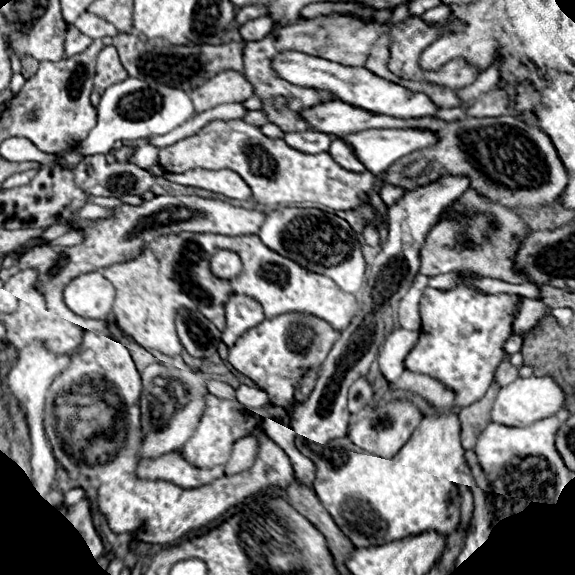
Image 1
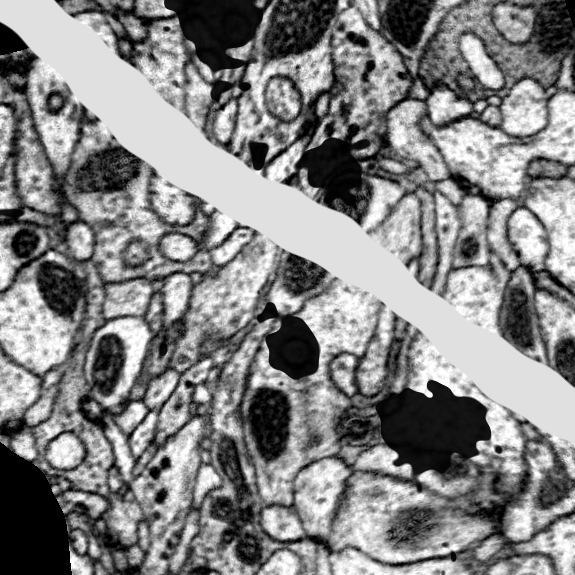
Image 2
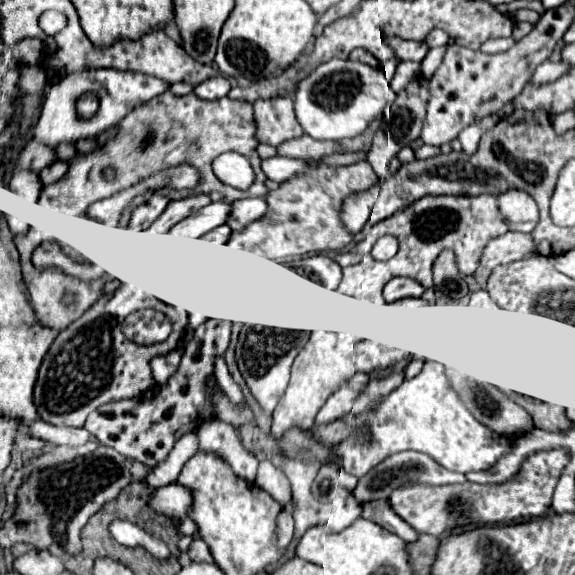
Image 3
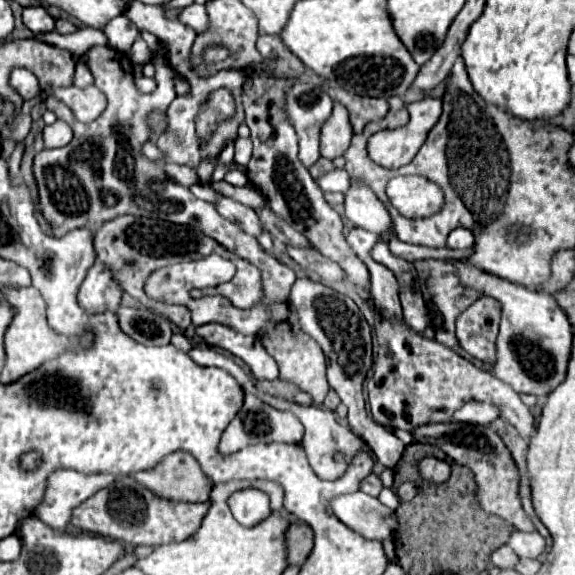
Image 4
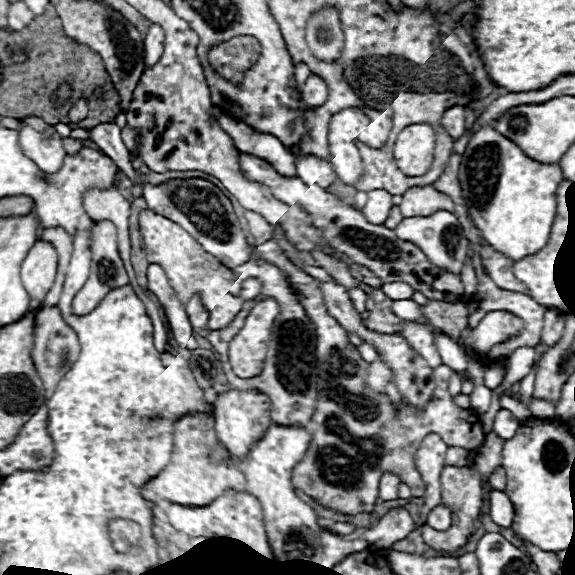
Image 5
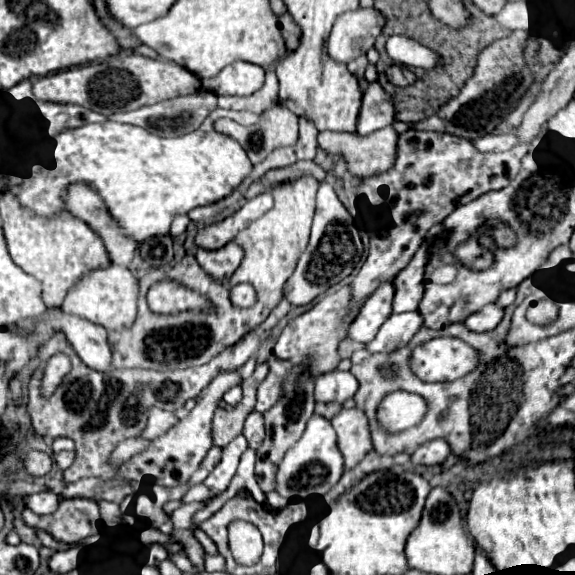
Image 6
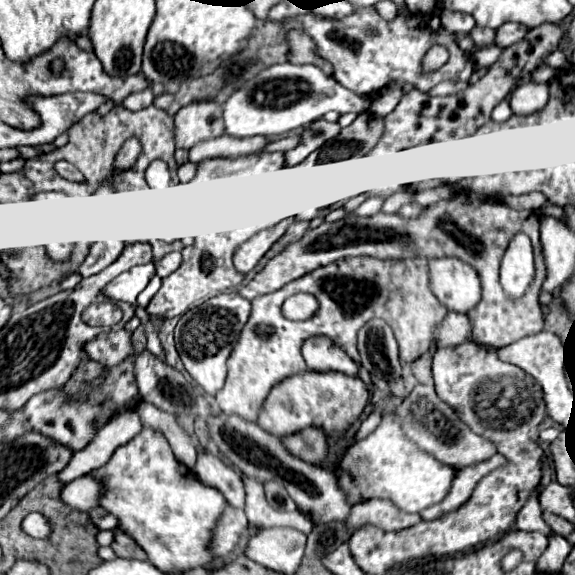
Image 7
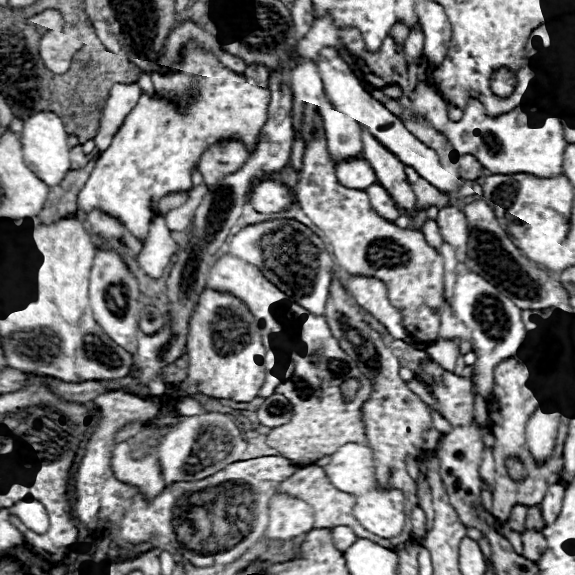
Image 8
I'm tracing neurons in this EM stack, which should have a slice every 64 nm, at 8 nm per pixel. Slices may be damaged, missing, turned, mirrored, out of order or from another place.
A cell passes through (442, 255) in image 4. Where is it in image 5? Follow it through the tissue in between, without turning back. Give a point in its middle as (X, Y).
(301, 72)

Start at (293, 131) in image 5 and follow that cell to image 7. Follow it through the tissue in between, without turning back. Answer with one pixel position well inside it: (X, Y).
(40, 347)

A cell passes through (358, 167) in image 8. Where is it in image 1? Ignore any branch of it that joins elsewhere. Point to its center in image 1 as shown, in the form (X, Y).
(344, 158)

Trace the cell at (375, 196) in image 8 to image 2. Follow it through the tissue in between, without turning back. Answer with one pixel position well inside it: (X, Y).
(222, 256)

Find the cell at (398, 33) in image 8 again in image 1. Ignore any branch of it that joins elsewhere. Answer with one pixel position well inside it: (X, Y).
(436, 16)

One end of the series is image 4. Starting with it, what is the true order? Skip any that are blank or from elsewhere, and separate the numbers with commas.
4, 5, 6, 2, 3, 7, 1, 8

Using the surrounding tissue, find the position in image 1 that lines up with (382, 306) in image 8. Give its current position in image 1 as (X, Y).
(215, 179)

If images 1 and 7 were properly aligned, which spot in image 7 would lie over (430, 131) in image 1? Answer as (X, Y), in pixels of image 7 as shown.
(82, 294)

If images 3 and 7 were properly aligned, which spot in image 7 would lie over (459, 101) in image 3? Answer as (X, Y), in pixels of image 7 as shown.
(407, 140)

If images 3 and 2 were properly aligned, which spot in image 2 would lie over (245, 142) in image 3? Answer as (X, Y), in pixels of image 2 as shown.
(146, 261)

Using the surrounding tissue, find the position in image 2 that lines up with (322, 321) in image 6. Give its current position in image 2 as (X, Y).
(249, 284)

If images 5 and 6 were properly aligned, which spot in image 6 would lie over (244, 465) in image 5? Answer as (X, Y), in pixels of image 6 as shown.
(59, 297)

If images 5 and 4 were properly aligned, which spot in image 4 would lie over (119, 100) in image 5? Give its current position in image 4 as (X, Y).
(430, 443)

